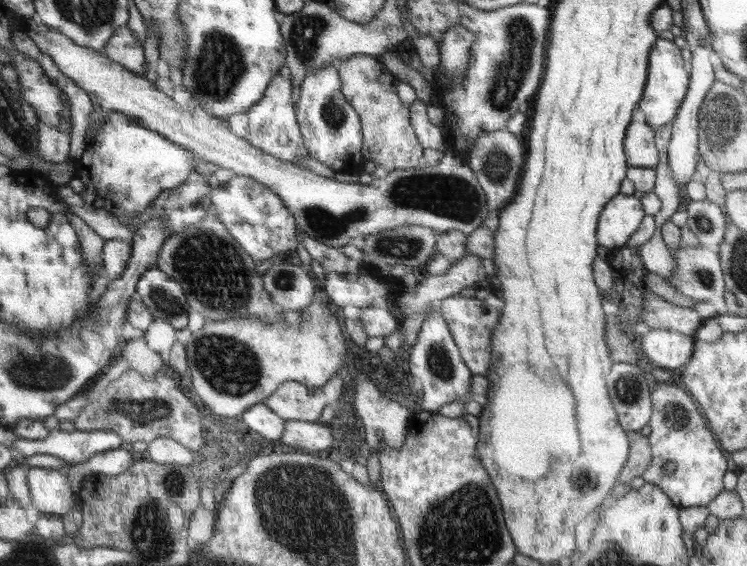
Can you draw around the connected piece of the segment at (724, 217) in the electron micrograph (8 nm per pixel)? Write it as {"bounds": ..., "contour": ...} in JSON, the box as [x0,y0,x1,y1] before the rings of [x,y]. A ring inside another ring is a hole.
{"bounds":[687,199,729,250],"contour":[[[709,199],[687,202],[687,226],[696,234],[699,243],[718,250],[725,233],[729,216],[724,206],[716,205]]]}

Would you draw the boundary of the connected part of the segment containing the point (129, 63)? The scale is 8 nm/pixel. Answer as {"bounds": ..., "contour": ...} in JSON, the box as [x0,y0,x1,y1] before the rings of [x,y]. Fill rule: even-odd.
{"bounds":[100,26,147,75],"contour":[[[122,26],[122,32],[118,32],[118,36],[114,36],[114,40],[110,40],[110,44],[105,44],[100,52],[112,62],[117,62],[133,73],[142,75],[145,73],[147,62],[143,43],[140,42],[129,26]]]}

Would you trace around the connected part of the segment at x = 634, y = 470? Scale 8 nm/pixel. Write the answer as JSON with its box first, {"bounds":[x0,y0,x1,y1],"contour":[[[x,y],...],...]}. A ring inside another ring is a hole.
{"bounds":[619,432,653,484],"contour":[[[627,432],[630,439],[630,458],[625,462],[625,467],[619,474],[619,479],[623,484],[630,483],[636,476],[642,476],[653,462],[653,454],[650,454],[648,438],[640,432]]]}

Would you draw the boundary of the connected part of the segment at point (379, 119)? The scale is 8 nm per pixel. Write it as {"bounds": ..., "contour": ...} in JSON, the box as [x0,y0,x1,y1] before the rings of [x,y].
{"bounds":[336,55,424,172],"contour":[[[370,55],[345,58],[336,64],[336,68],[341,75],[341,91],[360,117],[361,149],[365,161],[382,164],[389,172],[420,166],[418,160],[424,150],[414,136],[413,124],[410,124],[411,112],[408,112],[408,106],[400,102],[394,75],[385,69],[377,57]]]}

